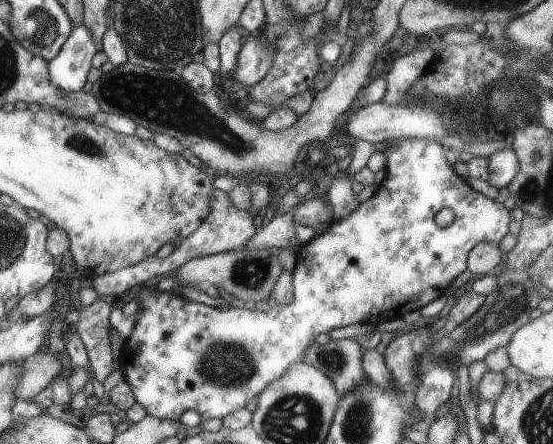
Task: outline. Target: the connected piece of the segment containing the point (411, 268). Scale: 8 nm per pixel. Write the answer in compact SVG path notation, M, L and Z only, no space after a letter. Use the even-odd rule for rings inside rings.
M393 139L389 141L392 144L383 150L386 158L386 165L384 166L385 176L380 184L377 185L375 192L367 200L359 203L350 213L347 213L345 218L329 222L325 231L314 235L311 240L298 246L292 260L292 267L290 268L294 290L291 304L283 306L267 303L266 305L257 306L252 309L229 308L228 310L219 310L206 306L203 303L197 303L185 298L181 299L174 291L157 291L153 286L141 286L140 293L138 294L136 320L131 333L124 341L118 361L123 373L123 379L131 389L134 399L143 406L147 415L158 419L177 421L182 412L185 412L187 409L193 409L201 416L201 420L210 418L222 419L226 414L245 407L250 398L260 393L272 380L279 378L292 362L301 361L300 354L313 341L313 336L327 333L331 329L344 327L353 323L383 322L391 318L402 317L409 310L420 309L428 302L439 298L449 288L454 278L466 269L466 258L473 246L481 241L498 242L508 231L507 224L509 224L510 216L507 208L503 203L496 202L495 199L491 199L473 190L465 179L459 177L453 171L452 165L445 159L443 155L445 148L439 143L431 139ZM447 207L452 210L454 218L449 226L442 228L435 224L433 216L441 208Z

